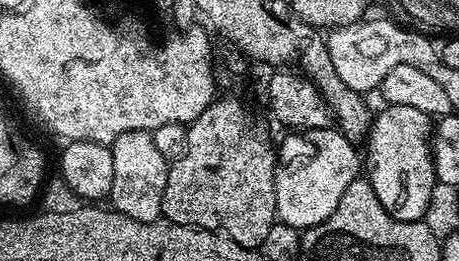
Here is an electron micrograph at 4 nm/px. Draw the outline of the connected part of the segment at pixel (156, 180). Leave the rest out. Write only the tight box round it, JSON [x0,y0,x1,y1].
[109,130,169,222]

